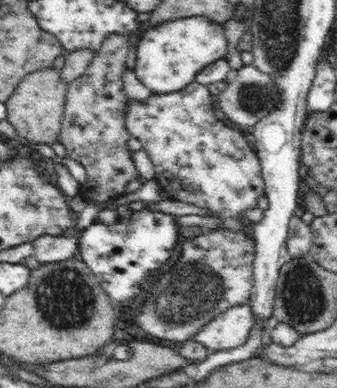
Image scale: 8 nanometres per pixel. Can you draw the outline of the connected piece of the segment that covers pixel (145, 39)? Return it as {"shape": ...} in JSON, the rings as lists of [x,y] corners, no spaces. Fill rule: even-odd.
{"shape":[[[193,16],[163,22],[141,33],[136,46],[134,73],[153,94],[177,92],[195,81],[205,66],[227,56],[227,39],[221,24],[209,22],[209,17]]]}

